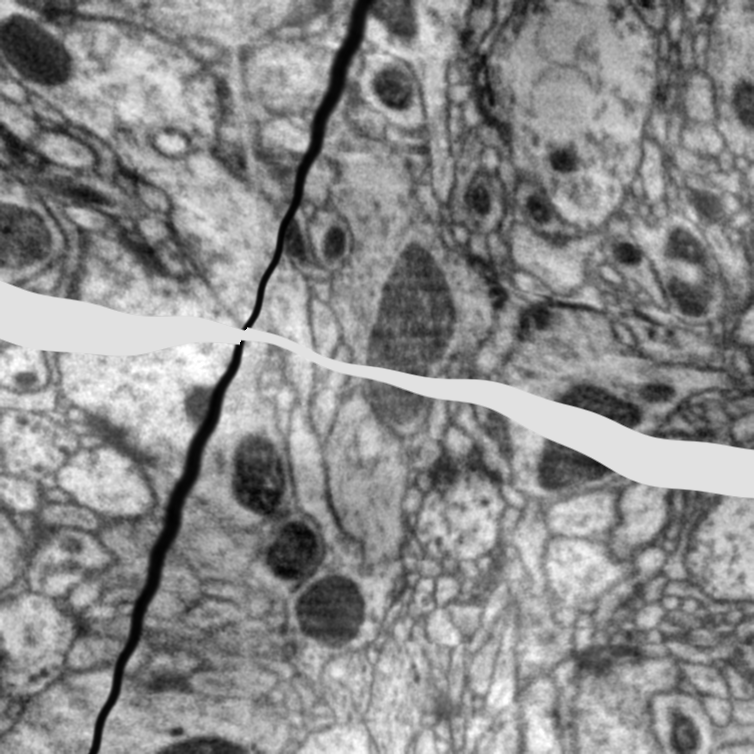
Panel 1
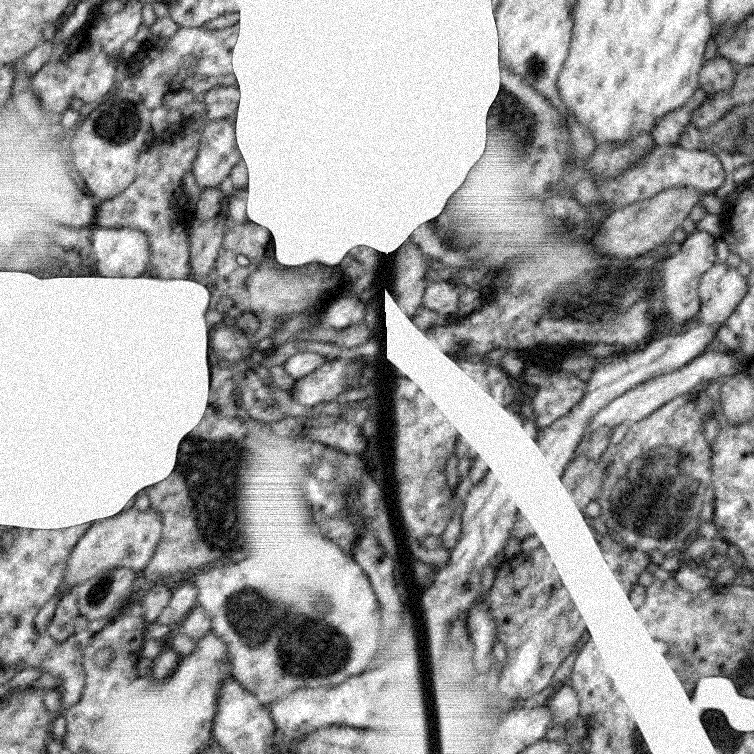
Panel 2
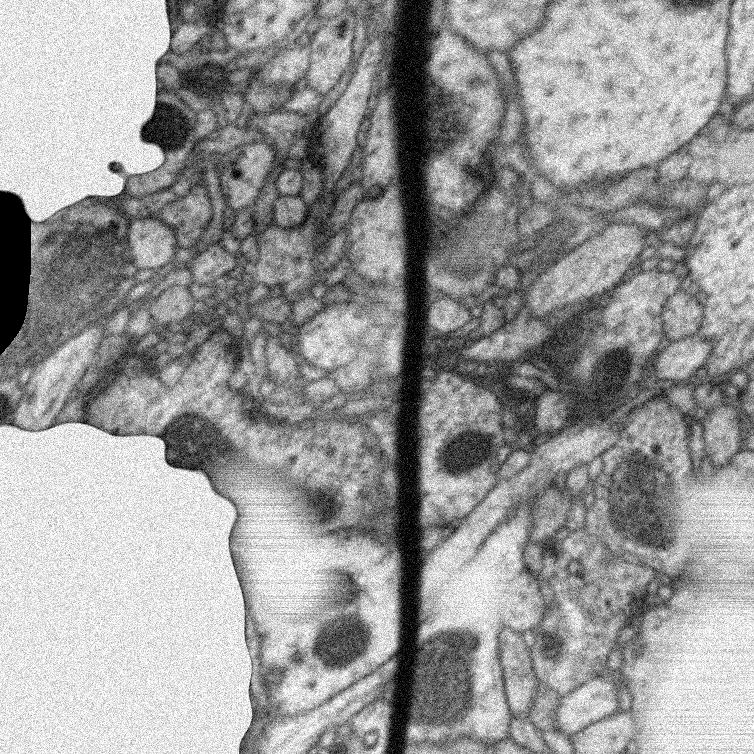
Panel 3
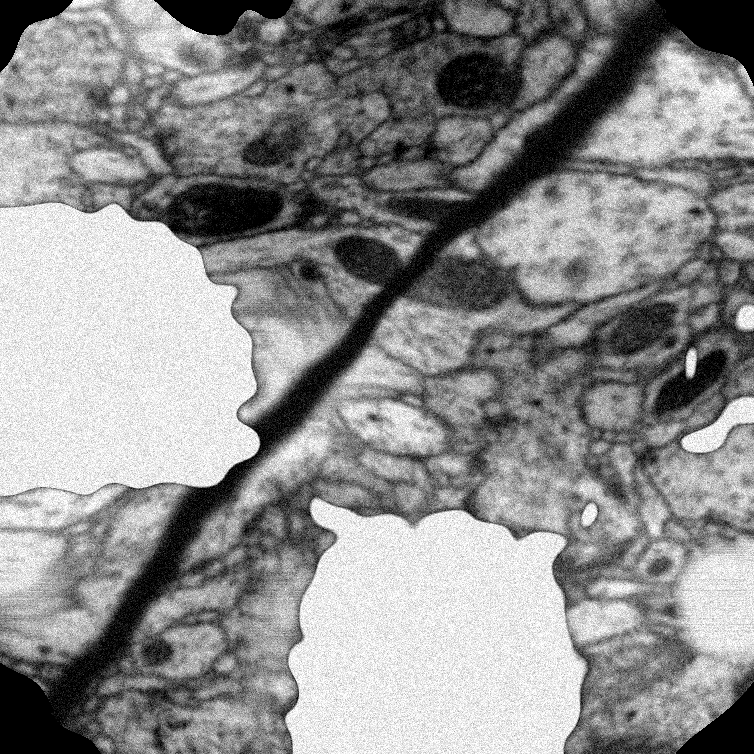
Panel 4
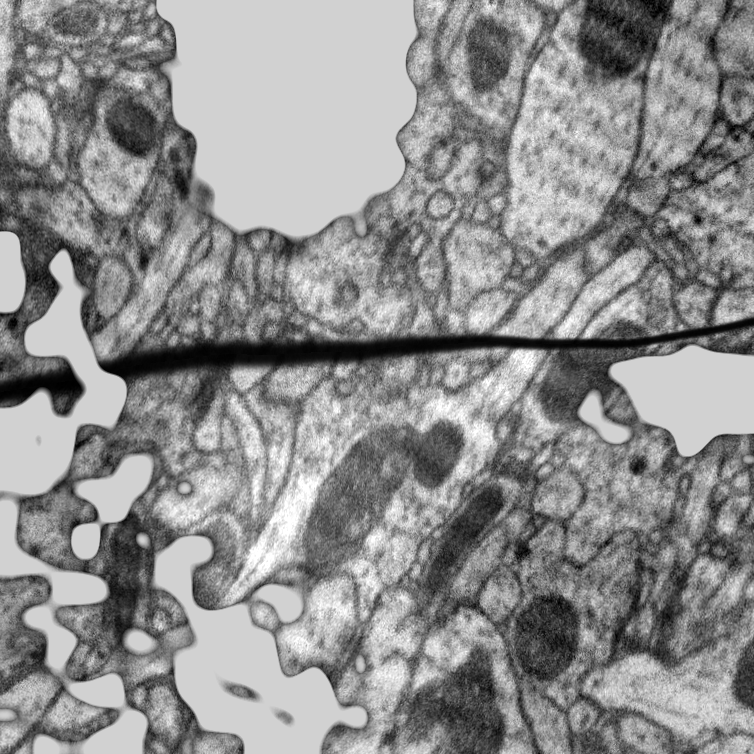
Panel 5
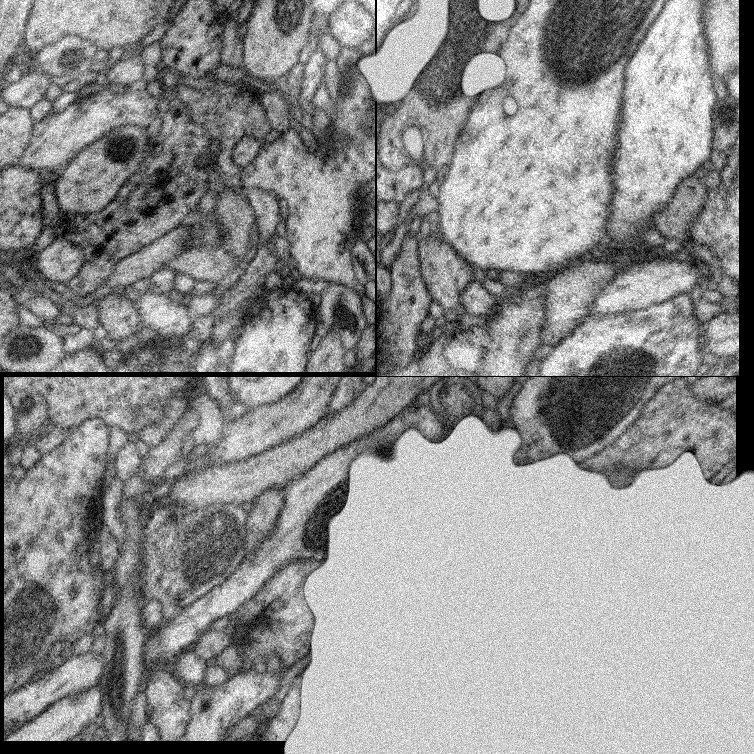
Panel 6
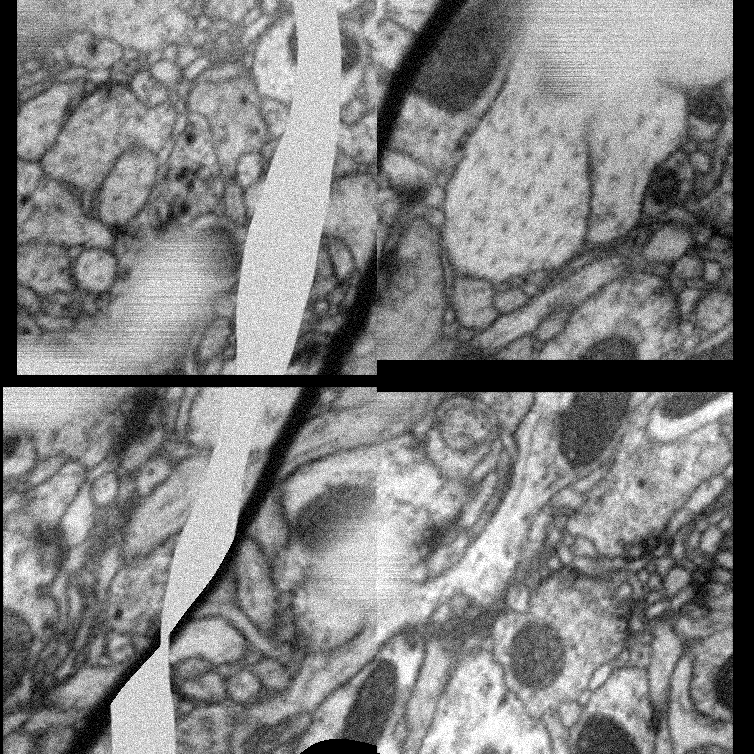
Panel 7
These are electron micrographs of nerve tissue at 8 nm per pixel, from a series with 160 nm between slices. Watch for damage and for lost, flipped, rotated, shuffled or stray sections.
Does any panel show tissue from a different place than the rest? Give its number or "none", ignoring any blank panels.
1

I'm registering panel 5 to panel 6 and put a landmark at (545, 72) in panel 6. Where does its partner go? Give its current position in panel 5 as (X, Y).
(568, 88)

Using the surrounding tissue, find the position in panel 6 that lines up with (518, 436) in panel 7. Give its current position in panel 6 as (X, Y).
(506, 419)

